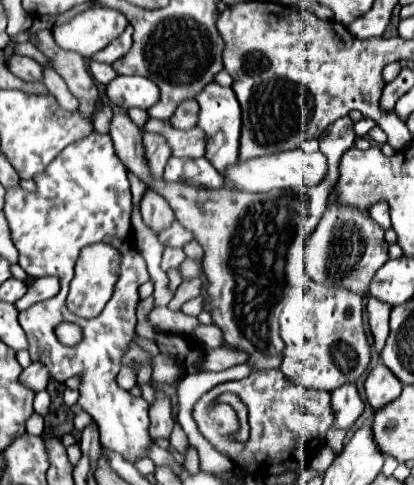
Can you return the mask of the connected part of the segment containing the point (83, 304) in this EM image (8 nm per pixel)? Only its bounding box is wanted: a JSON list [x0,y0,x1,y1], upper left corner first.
[68,244,120,318]

